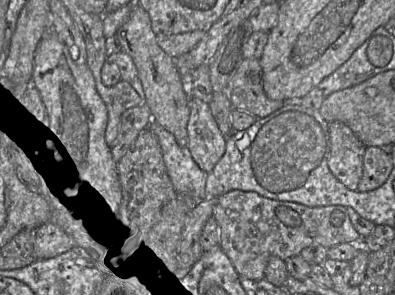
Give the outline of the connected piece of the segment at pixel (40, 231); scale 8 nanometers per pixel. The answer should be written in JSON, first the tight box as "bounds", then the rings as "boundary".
{"bounds":[34,221,75,259],"boundary":[[[48,221],[36,229],[34,253],[37,259],[57,256],[75,246],[72,237],[53,221]]]}

